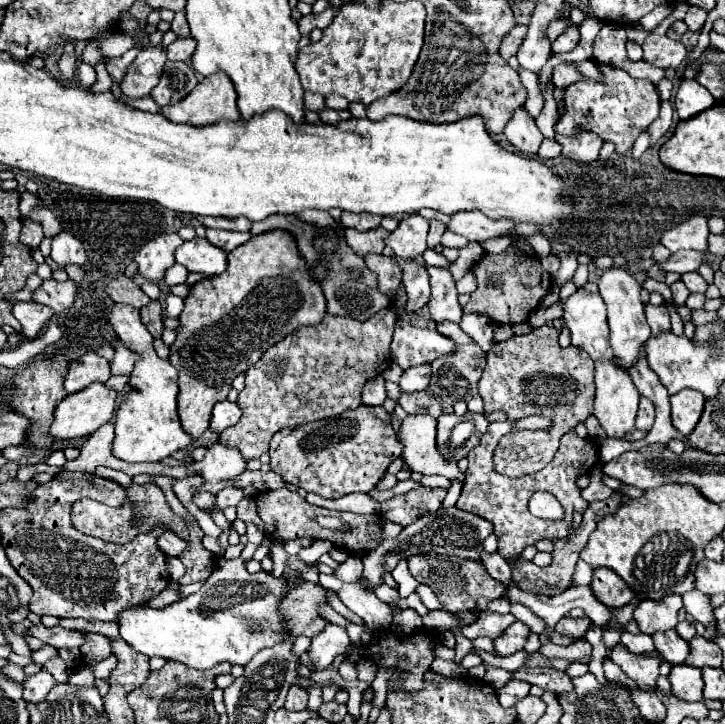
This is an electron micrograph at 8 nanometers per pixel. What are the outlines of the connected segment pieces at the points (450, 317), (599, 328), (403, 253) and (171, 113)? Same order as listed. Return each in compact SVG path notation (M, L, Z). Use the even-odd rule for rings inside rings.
M428 267L430 275L430 287L432 295L428 301L430 315L436 323L440 321L452 321L460 323L462 319L462 307L458 303L458 291L454 287L454 279L448 269L438 269L438 267Z
M576 289L564 303L564 323L570 331L570 343L584 349L594 361L614 361L608 343L608 321L606 307L600 295L588 293L586 289Z
M406 215L396 231L386 237L386 245L402 259L414 259L424 253L428 221L420 215Z
M208 75L204 77L194 91L182 99L178 105L170 105L160 109L160 113L178 123L192 125L212 125L222 119L240 119L240 111L236 107L236 89L228 75Z

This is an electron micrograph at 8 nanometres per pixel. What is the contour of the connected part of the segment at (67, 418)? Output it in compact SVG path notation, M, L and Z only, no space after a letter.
M92 383L86 389L68 395L56 407L50 435L56 439L74 439L74 437L82 437L82 435L92 435L98 427L102 427L104 423L108 423L112 419L114 407L116 407L116 397L118 397L118 391L108 389L104 383Z

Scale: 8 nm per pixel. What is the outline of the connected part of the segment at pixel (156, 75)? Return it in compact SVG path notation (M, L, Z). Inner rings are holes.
M140 39L144 43L138 57L128 65L126 75L120 83L122 93L126 97L146 97L156 87L162 75L162 67L166 63L166 51L160 47L154 47L146 43L146 39Z

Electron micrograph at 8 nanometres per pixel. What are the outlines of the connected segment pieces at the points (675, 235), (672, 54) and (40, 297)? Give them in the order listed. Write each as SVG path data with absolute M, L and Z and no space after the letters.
M692 215L688 221L676 225L674 229L666 231L660 239L660 243L670 251L676 253L680 249L694 249L694 251L706 251L706 239L708 239L708 223L704 215Z
M650 33L644 43L642 43L642 49L644 49L644 61L656 65L656 67L678 67L688 51L682 43L676 43L672 39L668 39L666 35L664 37L658 37L654 33Z
M46 279L42 281L42 285L34 291L32 295L32 301L36 303L42 303L42 305L48 305L52 307L56 313L68 309L72 303L74 303L74 297L76 297L76 285L74 281L56 281L56 279Z

